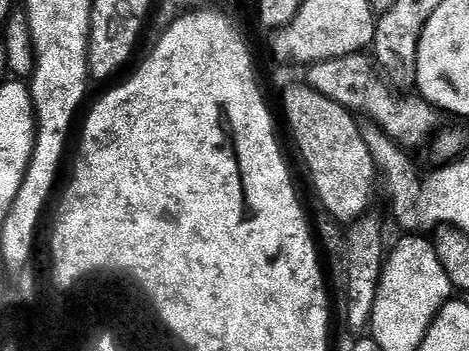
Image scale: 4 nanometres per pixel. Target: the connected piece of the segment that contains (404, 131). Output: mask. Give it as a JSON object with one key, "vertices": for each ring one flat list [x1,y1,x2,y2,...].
{"vertices":[[366,53,313,63,308,67,308,73,310,73,308,83,320,94,345,107,347,111,370,116,372,121,381,127,382,132,389,139,394,140,399,147,403,149,422,147,426,142,427,146,439,126,439,124,437,125,438,118,440,118,439,112,421,97,397,99,393,95,395,92,392,90,391,84,381,74,378,76,374,72,373,66,375,67,375,64,372,62,371,56]]}

